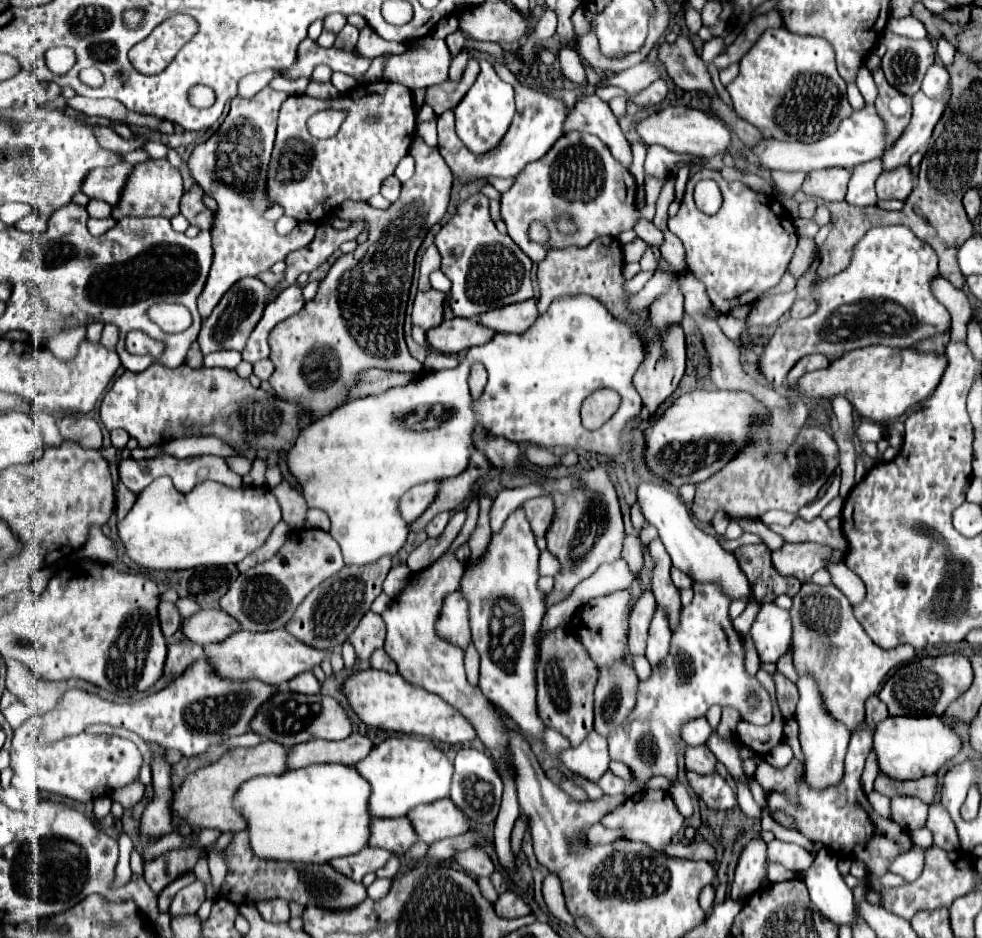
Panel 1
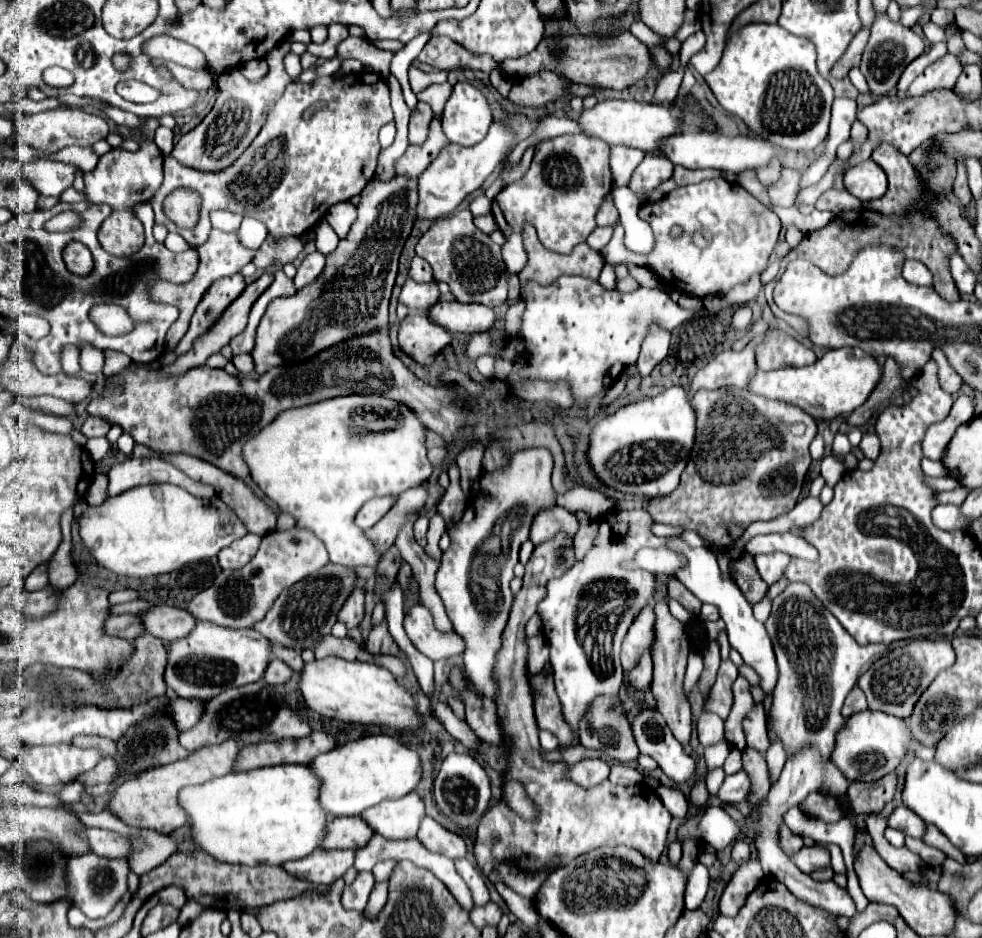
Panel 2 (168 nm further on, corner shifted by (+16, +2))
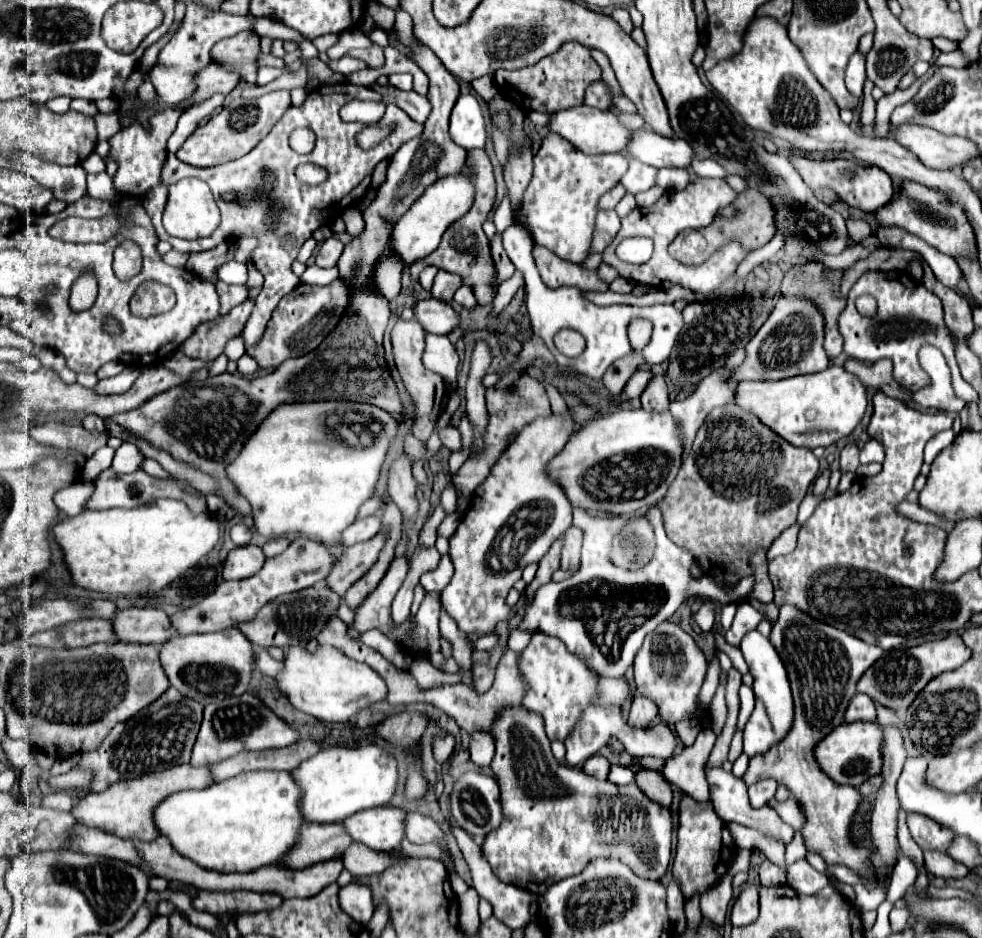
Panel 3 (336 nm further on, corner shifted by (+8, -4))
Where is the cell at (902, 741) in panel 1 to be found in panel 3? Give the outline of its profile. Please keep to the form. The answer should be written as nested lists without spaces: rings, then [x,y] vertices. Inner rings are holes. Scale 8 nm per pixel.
[[[852,722],[838,726],[816,746],[816,758],[820,758],[820,764],[824,766],[826,774],[832,774],[832,780],[838,784],[848,784],[854,788],[860,788],[862,782],[868,778],[882,774],[882,762],[884,762],[884,734],[876,722]]]

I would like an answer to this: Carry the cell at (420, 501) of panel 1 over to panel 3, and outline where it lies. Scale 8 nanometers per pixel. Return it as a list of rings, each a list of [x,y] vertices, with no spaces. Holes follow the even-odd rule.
[[[368,516],[368,518],[356,520],[352,526],[348,526],[348,530],[344,530],[344,544],[352,546],[356,542],[370,540],[380,528],[382,528],[380,516]]]

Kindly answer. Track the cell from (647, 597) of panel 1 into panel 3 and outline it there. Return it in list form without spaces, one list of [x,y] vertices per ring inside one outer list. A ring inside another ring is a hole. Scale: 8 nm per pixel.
[[[662,622],[656,626],[654,632],[650,632],[644,638],[644,644],[636,652],[634,658],[636,692],[648,694],[648,698],[656,698],[662,720],[672,726],[696,710],[696,700],[706,676],[706,668],[708,668],[706,658],[692,640],[692,636],[684,632],[678,624]]]

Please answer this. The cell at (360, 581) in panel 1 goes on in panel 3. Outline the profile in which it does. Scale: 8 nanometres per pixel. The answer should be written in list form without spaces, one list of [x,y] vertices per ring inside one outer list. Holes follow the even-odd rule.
[[[318,582],[318,588],[312,586],[300,592],[292,592],[276,598],[262,610],[262,614],[258,614],[256,622],[246,622],[246,626],[242,626],[240,630],[256,646],[280,646],[284,650],[288,650],[290,646],[306,646],[310,640],[314,640],[322,632],[328,620],[336,616],[340,602],[342,602],[340,594],[328,588],[326,582]]]

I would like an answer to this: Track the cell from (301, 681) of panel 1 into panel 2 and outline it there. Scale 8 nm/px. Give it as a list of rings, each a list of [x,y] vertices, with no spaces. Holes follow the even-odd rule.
[[[272,658],[272,664],[268,664],[268,672],[264,674],[264,680],[268,684],[284,684],[292,676],[292,668],[288,668],[282,660]]]

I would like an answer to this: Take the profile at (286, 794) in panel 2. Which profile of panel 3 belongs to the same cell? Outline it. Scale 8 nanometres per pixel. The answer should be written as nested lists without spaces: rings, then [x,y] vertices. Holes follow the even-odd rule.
[[[248,772],[204,790],[172,794],[156,808],[158,830],[180,854],[216,872],[252,872],[284,860],[300,842],[302,790],[288,772]]]

